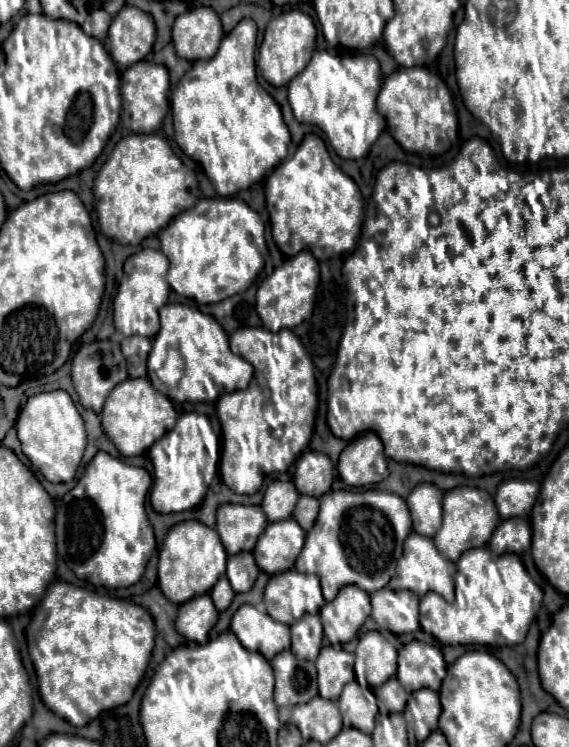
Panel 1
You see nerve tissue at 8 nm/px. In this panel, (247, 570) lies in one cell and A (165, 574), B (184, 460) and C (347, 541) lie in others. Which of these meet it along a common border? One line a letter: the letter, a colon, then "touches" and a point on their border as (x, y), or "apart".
A: touches (225, 565)
B: apart
C: apart

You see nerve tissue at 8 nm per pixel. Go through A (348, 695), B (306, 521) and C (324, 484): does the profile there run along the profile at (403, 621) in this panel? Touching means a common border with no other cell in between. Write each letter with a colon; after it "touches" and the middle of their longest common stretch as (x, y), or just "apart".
A: apart
B: apart
C: apart

